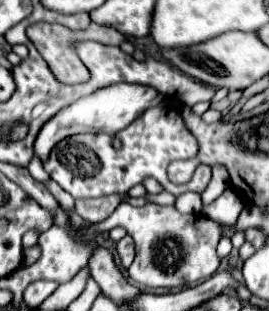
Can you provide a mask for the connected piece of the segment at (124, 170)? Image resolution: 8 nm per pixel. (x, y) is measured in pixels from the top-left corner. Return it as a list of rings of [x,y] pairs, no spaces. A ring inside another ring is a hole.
[[[153,106],[137,116],[127,128],[119,130],[115,136],[109,134],[75,134],[53,146],[49,158],[45,160],[45,172],[73,198],[99,198],[107,194],[127,192],[145,178],[155,178],[167,192],[179,196],[183,192],[203,192],[211,182],[211,168],[199,164],[193,178],[185,184],[175,184],[167,176],[171,160],[189,160],[197,156],[197,140],[185,128],[179,108],[175,106]],[[119,140],[119,148],[115,148]]]

